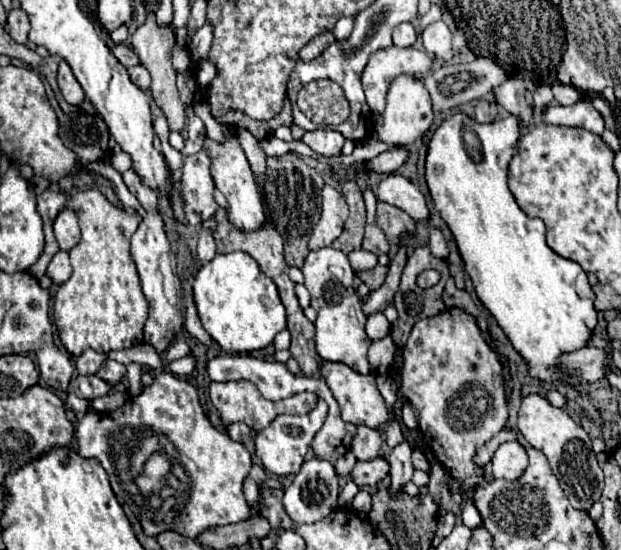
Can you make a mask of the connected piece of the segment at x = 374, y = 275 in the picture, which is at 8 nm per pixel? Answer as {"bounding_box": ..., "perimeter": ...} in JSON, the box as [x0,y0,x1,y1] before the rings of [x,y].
{"bounding_box":[356,265,388,289],"perimeter":[[[376,265],[374,269],[368,269],[368,271],[356,271],[356,275],[360,277],[362,283],[368,285],[368,289],[378,289],[384,279],[386,279],[386,273],[388,273],[388,267],[382,267],[382,265]]]}

